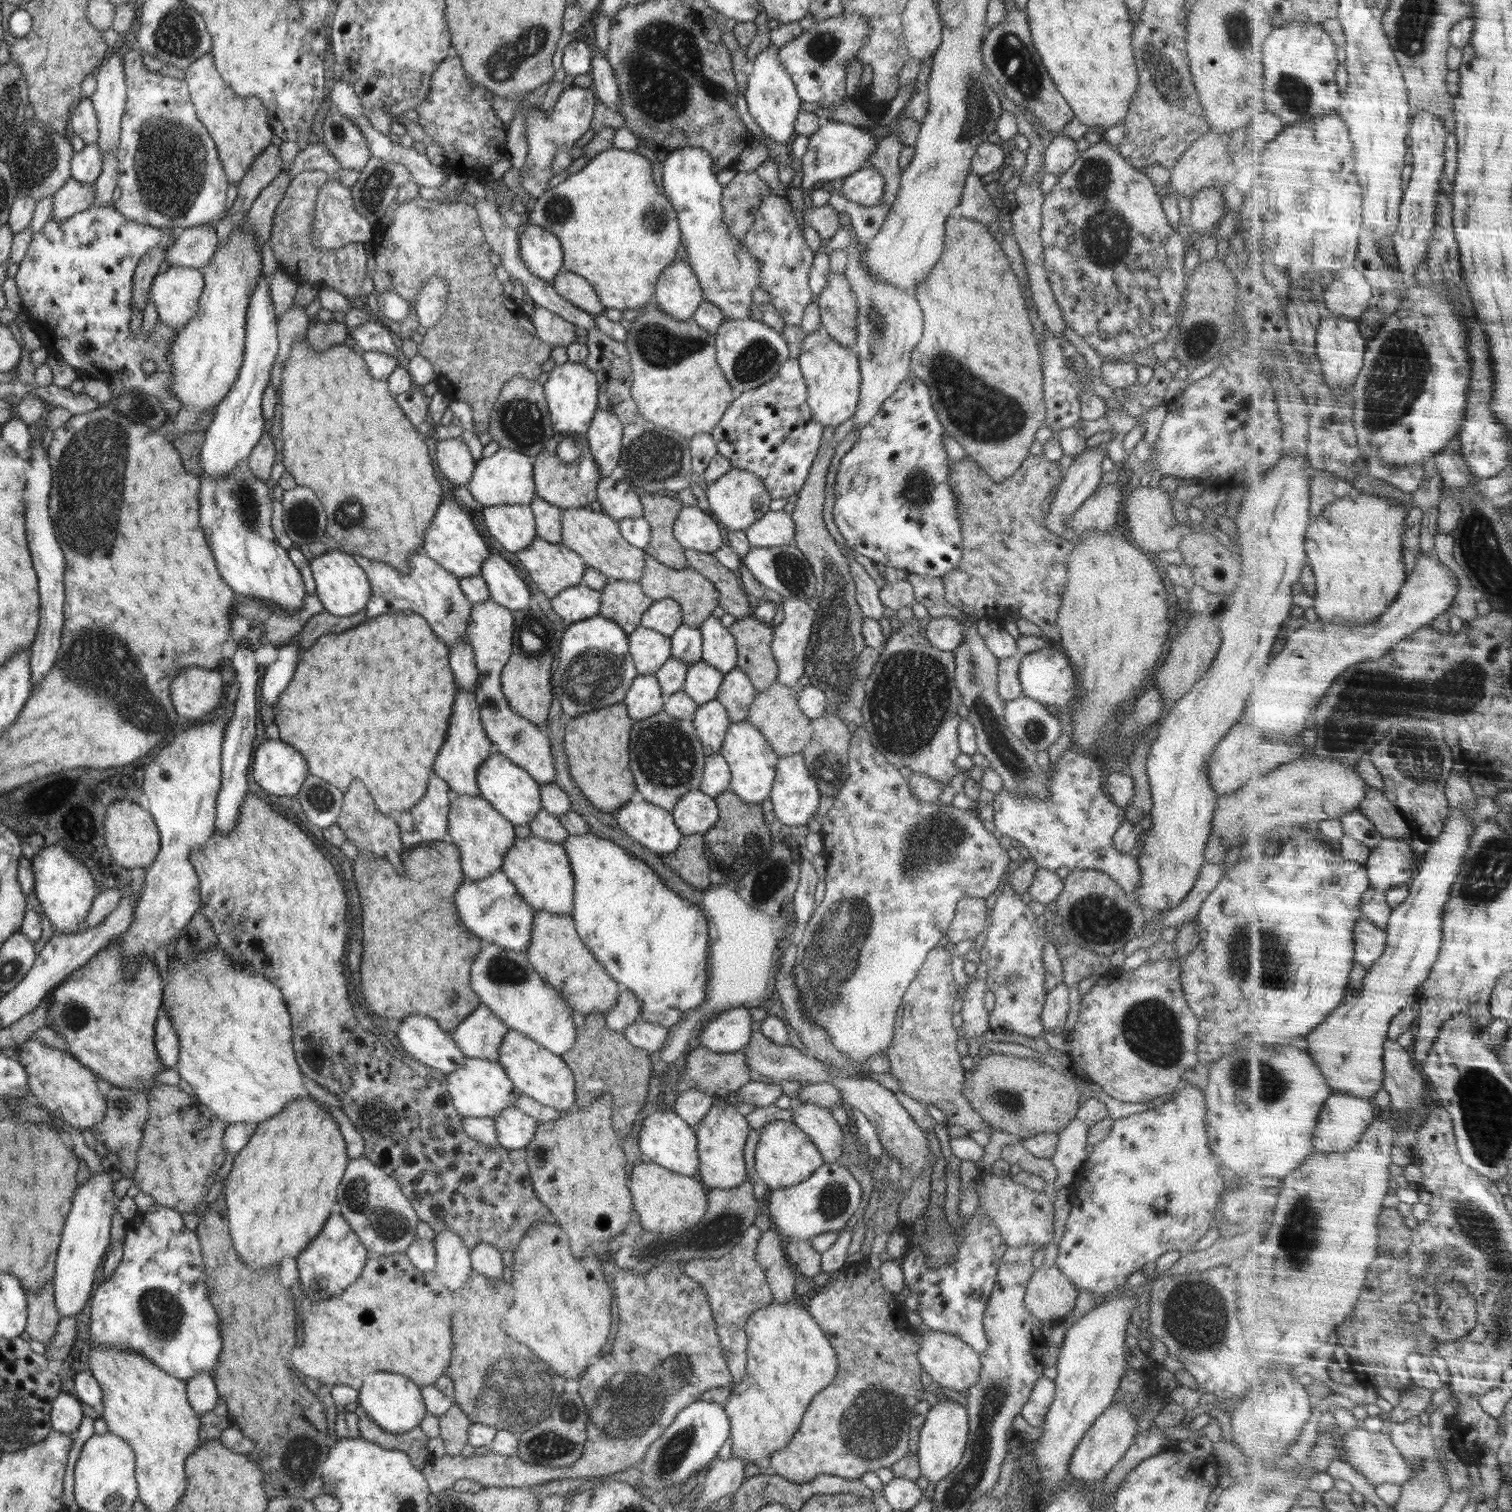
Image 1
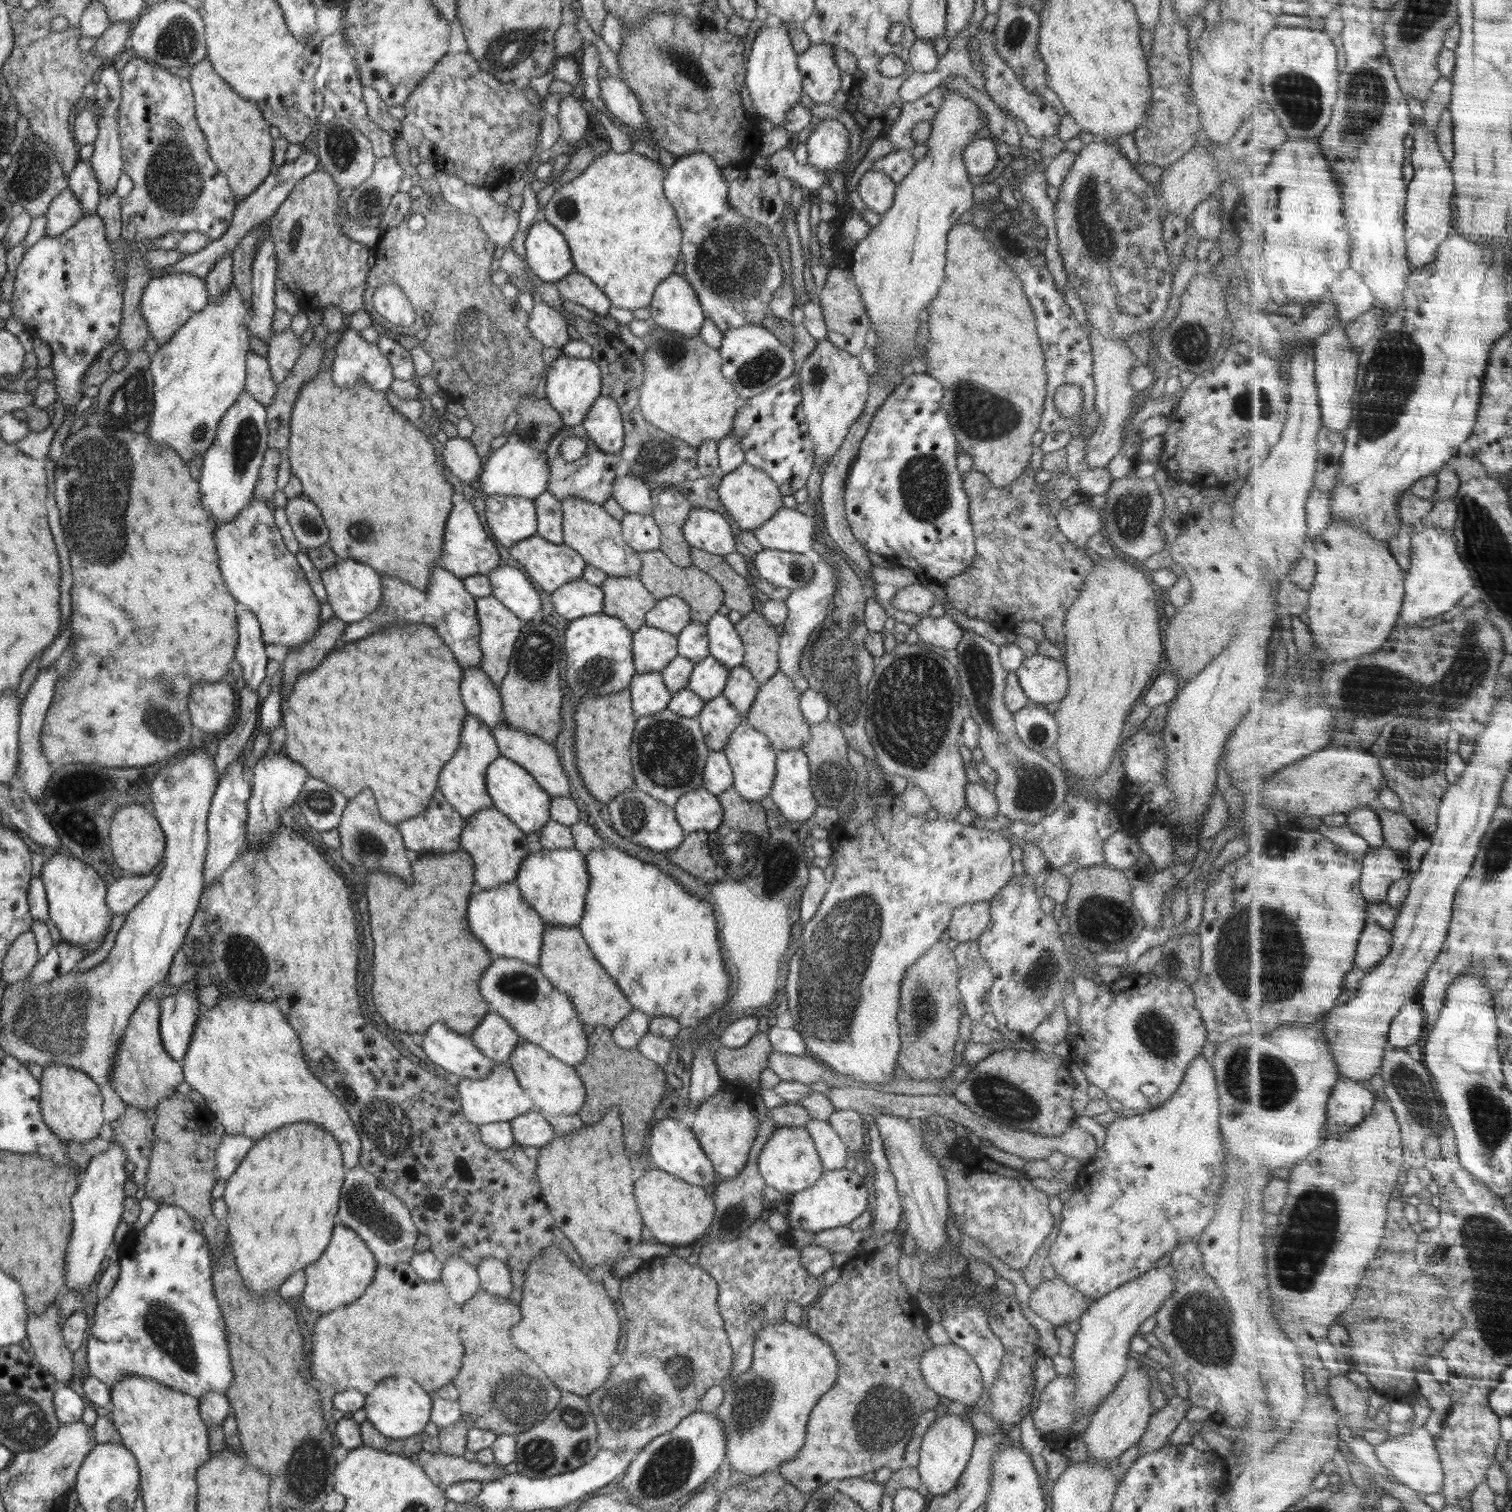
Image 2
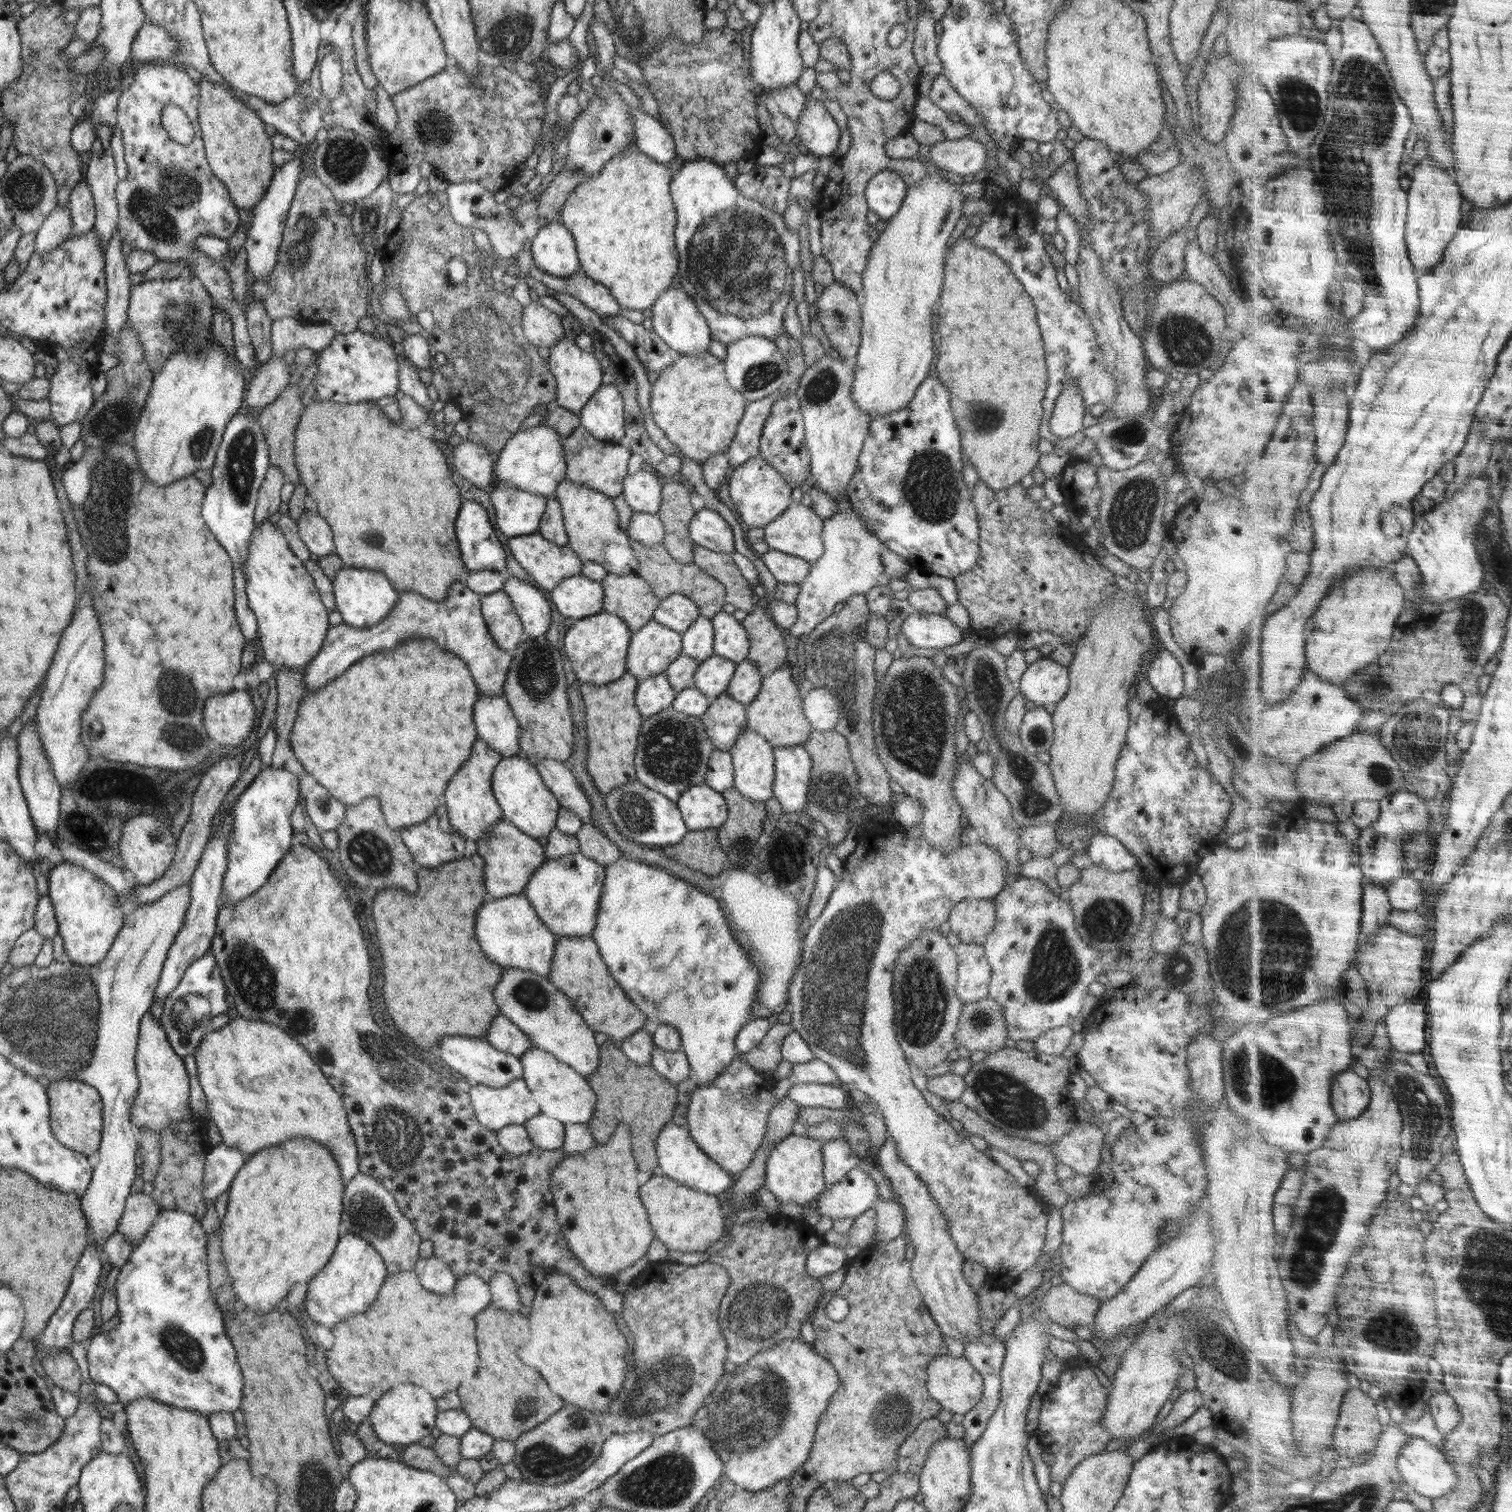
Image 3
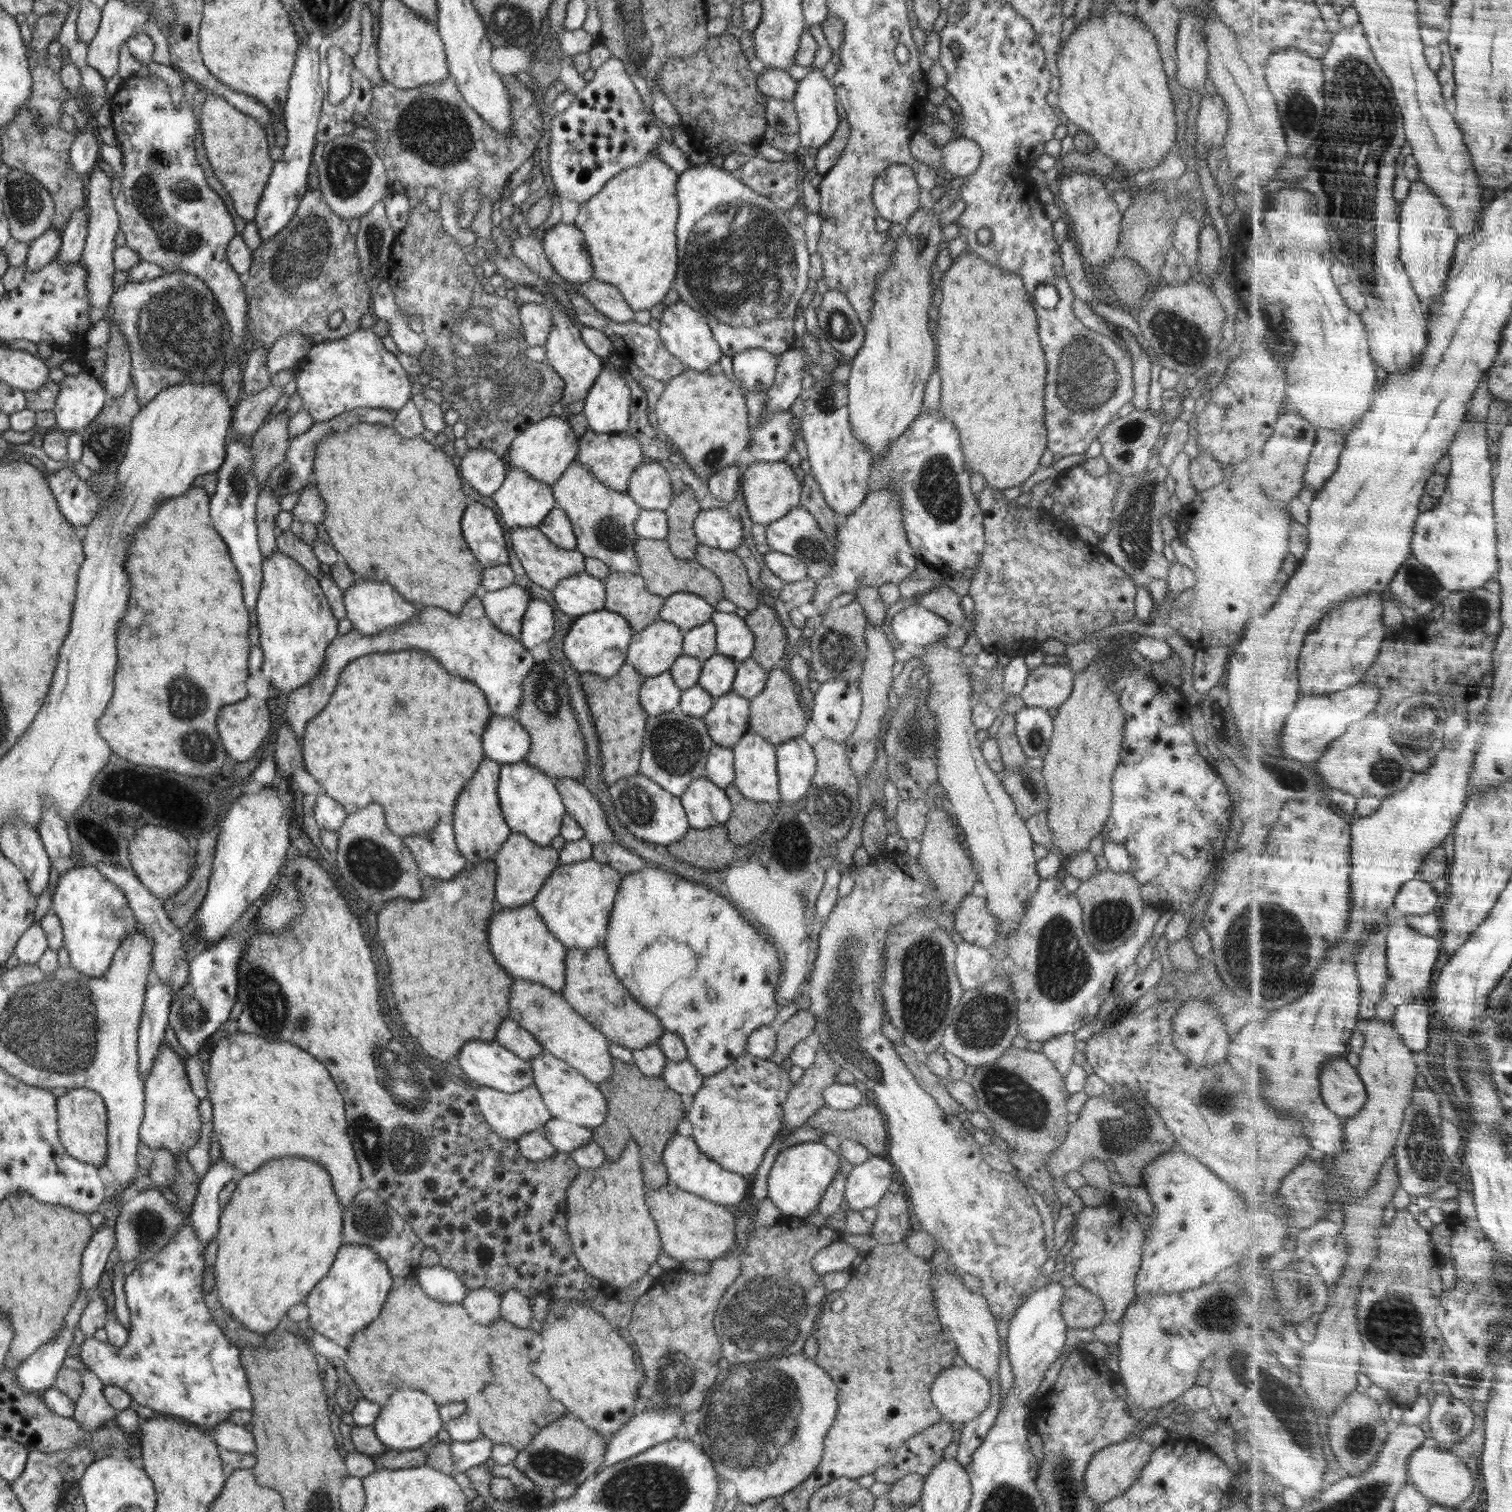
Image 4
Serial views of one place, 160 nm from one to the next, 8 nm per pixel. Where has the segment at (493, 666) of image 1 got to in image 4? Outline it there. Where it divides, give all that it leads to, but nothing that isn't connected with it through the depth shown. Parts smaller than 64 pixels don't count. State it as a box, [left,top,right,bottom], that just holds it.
[482,585,617,845]

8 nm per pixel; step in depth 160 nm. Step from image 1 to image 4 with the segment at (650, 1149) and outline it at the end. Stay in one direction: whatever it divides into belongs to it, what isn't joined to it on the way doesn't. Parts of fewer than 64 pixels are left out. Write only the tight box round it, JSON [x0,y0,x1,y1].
[662,1133,750,1208]

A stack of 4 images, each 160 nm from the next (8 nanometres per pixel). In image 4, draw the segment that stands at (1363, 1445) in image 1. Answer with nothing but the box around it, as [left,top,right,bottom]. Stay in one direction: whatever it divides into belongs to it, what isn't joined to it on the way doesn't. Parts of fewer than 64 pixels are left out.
[1409,1443,1476,1510]

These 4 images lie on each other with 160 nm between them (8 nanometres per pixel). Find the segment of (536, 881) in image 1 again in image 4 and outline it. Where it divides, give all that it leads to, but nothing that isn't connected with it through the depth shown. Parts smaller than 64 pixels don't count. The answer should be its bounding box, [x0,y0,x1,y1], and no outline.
[531,858,622,950]

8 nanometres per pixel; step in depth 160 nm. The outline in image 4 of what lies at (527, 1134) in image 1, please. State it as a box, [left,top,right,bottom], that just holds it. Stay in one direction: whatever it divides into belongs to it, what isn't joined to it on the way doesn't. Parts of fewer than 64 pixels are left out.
[538,1117,593,1154]

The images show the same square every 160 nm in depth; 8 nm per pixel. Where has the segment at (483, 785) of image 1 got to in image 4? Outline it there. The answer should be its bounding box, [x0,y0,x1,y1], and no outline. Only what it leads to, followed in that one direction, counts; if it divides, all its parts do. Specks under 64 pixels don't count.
[497,760,567,846]

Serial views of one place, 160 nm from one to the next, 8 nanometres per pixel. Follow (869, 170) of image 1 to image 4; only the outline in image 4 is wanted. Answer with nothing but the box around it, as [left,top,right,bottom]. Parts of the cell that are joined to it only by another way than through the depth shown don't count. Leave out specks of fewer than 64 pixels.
[871,164,921,223]

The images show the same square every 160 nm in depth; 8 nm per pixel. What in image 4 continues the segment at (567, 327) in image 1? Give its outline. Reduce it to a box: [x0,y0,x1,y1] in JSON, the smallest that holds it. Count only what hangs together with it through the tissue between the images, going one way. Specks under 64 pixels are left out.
[520,302,552,346]

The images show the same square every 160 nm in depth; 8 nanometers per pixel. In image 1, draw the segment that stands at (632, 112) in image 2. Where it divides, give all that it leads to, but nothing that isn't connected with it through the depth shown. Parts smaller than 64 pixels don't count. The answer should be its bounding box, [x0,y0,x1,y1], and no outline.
[590,44,620,110]

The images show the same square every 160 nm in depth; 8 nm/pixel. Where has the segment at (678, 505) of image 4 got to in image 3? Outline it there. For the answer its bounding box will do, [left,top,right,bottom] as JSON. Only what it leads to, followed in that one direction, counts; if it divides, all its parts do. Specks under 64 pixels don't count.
[657,479,696,564]

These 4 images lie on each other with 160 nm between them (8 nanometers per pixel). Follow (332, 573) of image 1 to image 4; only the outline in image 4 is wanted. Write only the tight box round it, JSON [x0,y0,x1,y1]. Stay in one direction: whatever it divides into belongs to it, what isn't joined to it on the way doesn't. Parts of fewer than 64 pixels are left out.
[343,575,419,635]

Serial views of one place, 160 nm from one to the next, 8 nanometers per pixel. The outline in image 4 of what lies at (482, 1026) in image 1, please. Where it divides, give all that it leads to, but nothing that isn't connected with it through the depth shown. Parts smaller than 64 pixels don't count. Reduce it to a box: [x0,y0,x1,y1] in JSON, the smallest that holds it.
[494,1018,544,1061]

